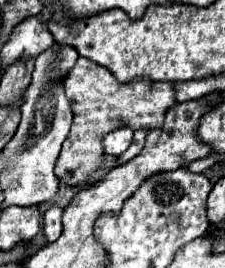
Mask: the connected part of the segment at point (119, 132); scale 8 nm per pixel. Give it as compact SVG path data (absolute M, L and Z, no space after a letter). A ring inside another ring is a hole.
M129 127L115 129L103 137L103 149L107 155L119 157L131 145L131 139L133 139L133 131Z

